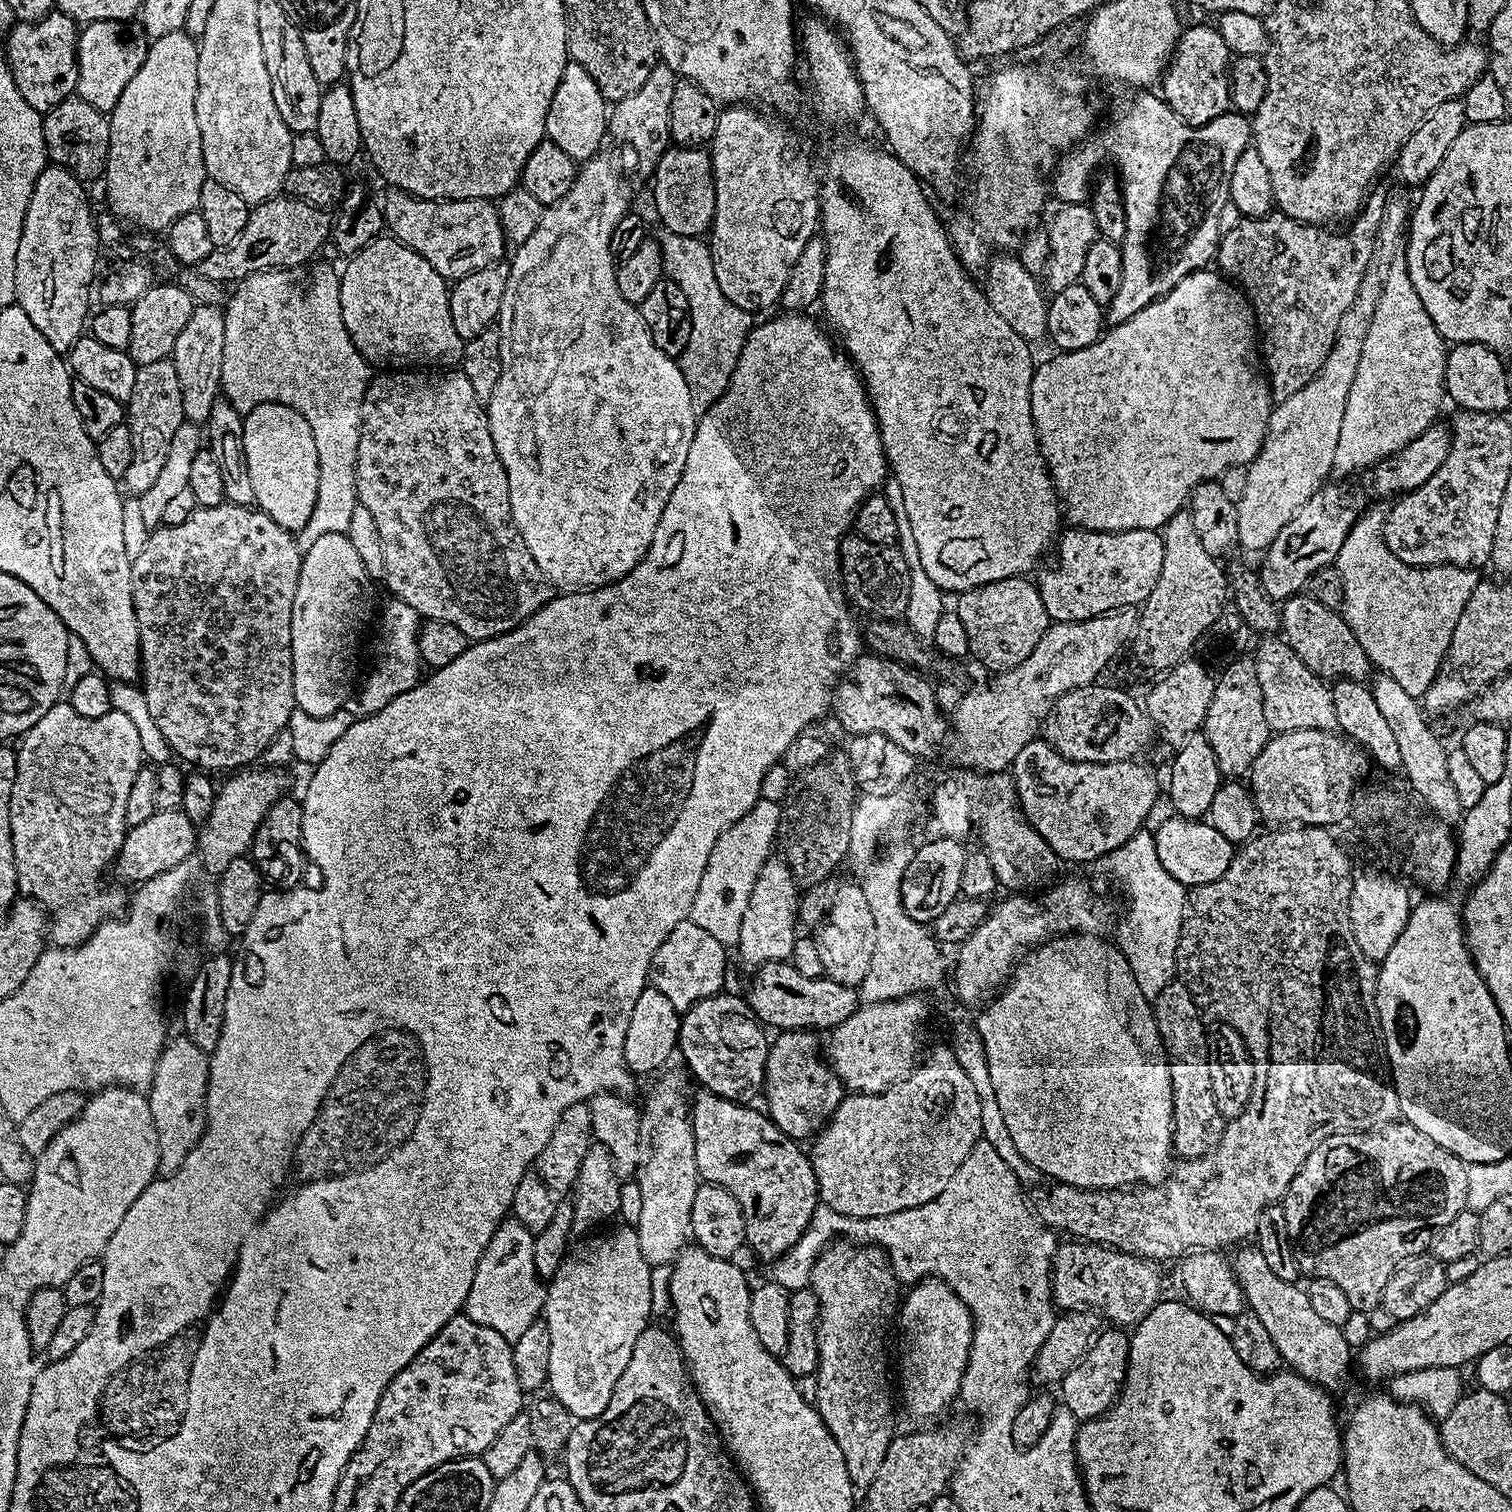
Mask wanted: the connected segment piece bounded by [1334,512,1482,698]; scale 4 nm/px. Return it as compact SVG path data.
M1368 512L1361 520L1359 517L1353 523L1350 534L1342 542L1342 550L1336 556L1334 567L1340 571L1344 587L1343 618L1352 627L1352 632L1364 653L1368 655L1369 661L1375 667L1377 664L1383 675L1394 678L1394 682L1398 682L1398 686L1402 686L1406 694L1423 697L1424 692L1434 682L1436 672L1440 669L1440 661L1444 659L1450 646L1458 614L1462 614L1470 594L1480 583L1481 573L1474 568L1455 568L1449 564L1403 564L1388 549L1382 531L1382 516L1376 512Z

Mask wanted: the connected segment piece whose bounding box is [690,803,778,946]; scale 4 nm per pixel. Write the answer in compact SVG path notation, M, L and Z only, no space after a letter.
M763 804L750 809L747 816L738 818L738 822L731 824L720 835L702 874L698 894L694 894L691 920L725 946L739 945L742 914L746 914L746 902L750 902L754 878L758 878L758 870L770 856L770 852L764 848L748 848L748 836L752 840L764 840L768 835L771 837L778 823L777 809Z

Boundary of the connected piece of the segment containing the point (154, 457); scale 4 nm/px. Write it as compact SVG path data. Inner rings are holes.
M171 358L137 367L134 390L126 402L126 423L130 438L134 438L134 458L126 469L122 484L132 494L148 492L166 462L166 453L170 450L170 441L174 438L175 431L180 424L185 423L182 386Z

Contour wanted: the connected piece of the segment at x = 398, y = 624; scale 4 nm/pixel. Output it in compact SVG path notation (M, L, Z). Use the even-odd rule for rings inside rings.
M388 598L380 617L376 620L376 641L372 644L372 665L364 676L364 685L359 685L361 713L380 712L394 698L406 694L422 679L422 665L418 650L418 634L422 618L406 602Z

